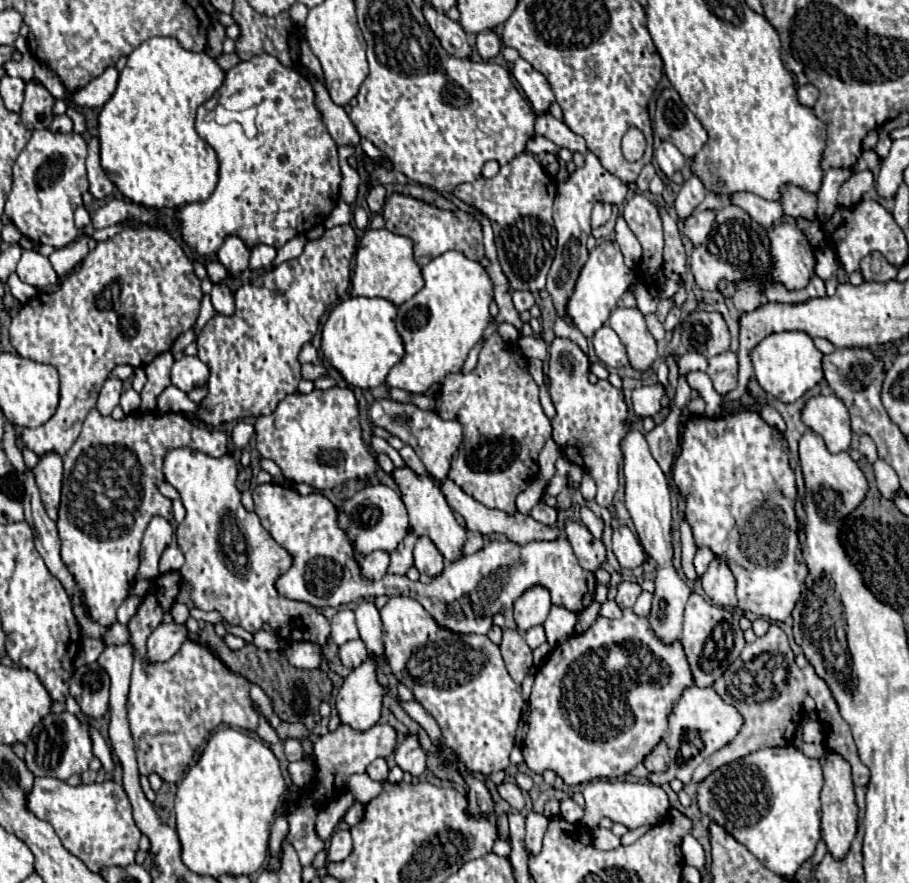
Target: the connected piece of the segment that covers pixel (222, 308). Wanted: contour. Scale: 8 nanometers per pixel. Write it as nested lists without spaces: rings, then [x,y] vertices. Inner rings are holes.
[[[215,283],[211,289],[211,303],[215,307],[217,313],[221,315],[231,315],[235,309],[233,303],[233,293],[229,291],[229,287],[225,283]]]

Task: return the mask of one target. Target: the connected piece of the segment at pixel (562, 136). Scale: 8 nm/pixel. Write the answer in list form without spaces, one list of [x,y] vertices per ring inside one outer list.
[[[539,113],[535,119],[535,135],[543,135],[551,139],[557,147],[567,147],[569,151],[585,153],[585,139],[575,135],[563,121],[555,119],[551,113]]]

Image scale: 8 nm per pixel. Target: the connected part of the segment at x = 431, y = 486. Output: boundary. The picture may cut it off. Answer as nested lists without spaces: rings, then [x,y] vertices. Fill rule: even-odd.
[[[407,465],[405,467],[395,467],[393,473],[391,473],[391,479],[397,483],[401,495],[403,495],[403,503],[409,511],[409,525],[411,525],[411,531],[415,535],[425,535],[429,537],[437,549],[443,553],[445,561],[455,561],[461,557],[461,545],[465,543],[467,539],[467,531],[465,527],[461,527],[453,515],[453,511],[449,509],[447,501],[445,501],[445,495],[441,493],[441,489],[433,483],[431,477],[421,477],[417,473],[413,473],[413,469],[409,469]]]

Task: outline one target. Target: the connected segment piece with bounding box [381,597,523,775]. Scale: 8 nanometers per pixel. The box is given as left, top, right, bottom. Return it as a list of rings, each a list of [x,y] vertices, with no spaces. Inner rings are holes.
[[[393,597],[381,609],[383,645],[391,673],[405,683],[439,723],[445,745],[473,771],[491,775],[507,769],[515,731],[523,711],[517,685],[501,659],[499,647],[485,635],[455,635],[441,629],[411,597]]]

